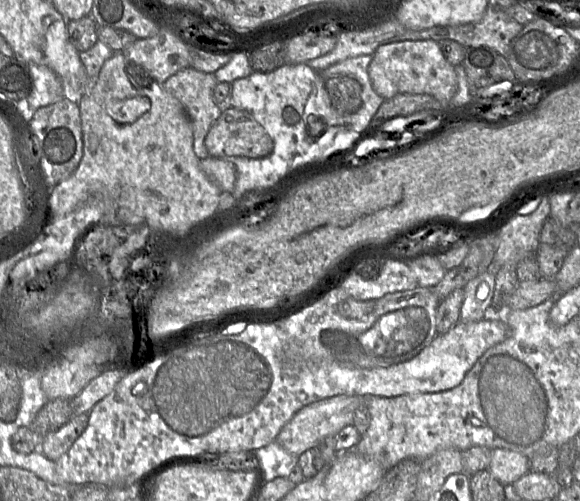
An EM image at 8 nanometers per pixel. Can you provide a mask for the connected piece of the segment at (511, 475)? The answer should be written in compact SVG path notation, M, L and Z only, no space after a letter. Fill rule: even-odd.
M493 449L488 470L501 484L513 485L530 471L530 459L508 449Z

